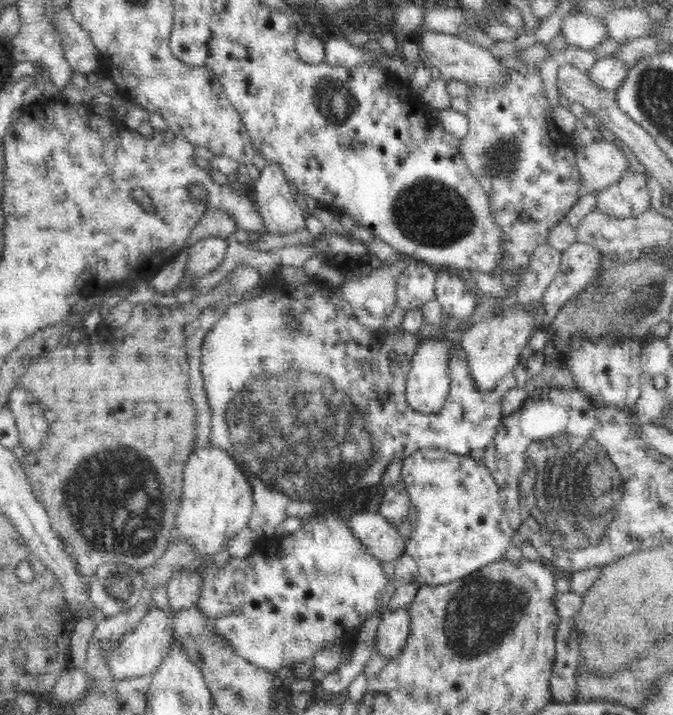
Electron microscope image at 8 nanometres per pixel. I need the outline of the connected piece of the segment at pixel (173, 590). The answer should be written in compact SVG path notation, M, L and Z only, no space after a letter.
M188 569L174 571L167 582L169 606L173 612L194 607L201 589L201 580L191 575Z

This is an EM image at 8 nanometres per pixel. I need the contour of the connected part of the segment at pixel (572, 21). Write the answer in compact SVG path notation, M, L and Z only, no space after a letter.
M580 11L570 12L563 20L560 33L569 45L592 50L608 38L603 20Z

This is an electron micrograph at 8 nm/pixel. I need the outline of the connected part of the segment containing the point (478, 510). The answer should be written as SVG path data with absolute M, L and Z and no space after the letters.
M422 449L403 459L400 478L406 483L411 501L408 517L412 532L405 544L405 553L414 558L418 565L419 581L429 585L446 584L463 579L505 556L515 530L502 509L494 477L482 460L454 454L446 449Z

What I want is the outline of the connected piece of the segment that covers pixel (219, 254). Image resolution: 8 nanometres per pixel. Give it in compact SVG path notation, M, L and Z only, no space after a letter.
M220 236L201 238L189 248L184 272L192 278L206 276L224 260L226 250L228 250L226 238Z

